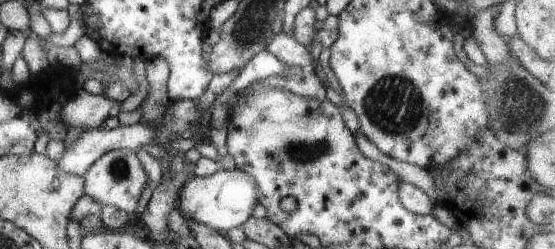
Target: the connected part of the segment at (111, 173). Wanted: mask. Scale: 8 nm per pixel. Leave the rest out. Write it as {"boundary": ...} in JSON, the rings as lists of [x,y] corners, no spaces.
{"boundary":[[[116,148],[100,156],[83,174],[83,178],[85,194],[102,205],[116,206],[130,216],[134,215],[142,192],[151,183],[136,153],[126,148]]]}

